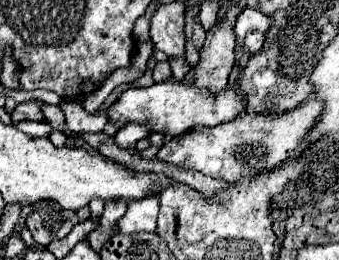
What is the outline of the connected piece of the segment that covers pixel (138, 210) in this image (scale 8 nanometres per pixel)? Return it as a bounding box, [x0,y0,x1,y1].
[116,197,160,235]

